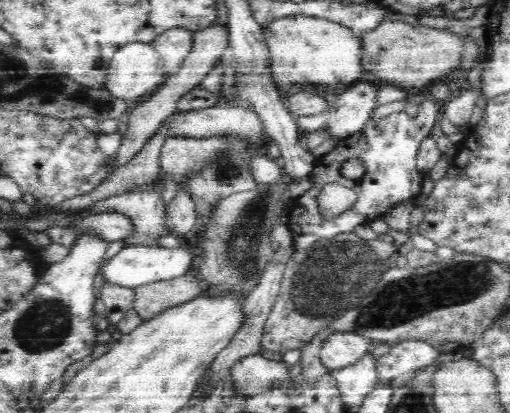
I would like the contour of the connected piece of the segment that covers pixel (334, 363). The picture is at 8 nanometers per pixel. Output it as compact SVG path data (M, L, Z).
M336 332L321 346L321 363L330 371L338 371L360 361L367 353L371 339L355 332Z

